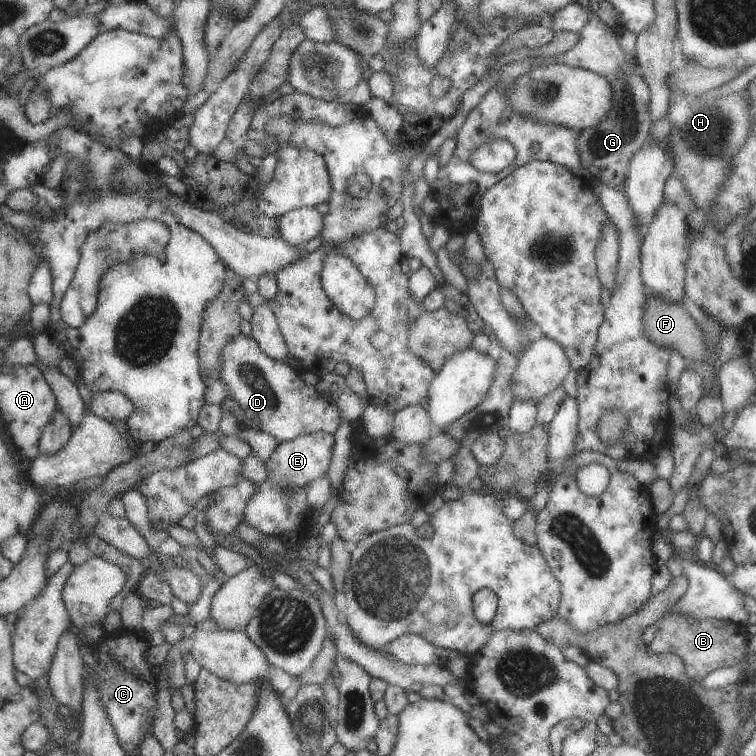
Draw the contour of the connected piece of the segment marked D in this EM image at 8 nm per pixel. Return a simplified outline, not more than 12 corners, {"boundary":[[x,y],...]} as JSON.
{"boundary":[[251,337],[220,352],[219,406],[277,443],[339,414]]}

